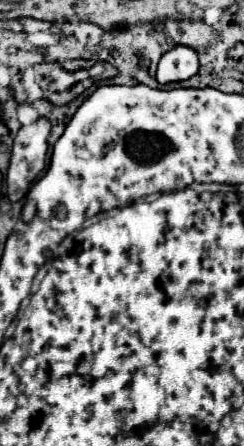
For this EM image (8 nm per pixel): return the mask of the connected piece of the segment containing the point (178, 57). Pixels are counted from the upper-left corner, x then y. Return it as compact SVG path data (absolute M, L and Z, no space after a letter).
M177 45L161 57L156 79L160 84L183 81L183 79L193 77L197 69L199 69L199 57L195 49L187 45Z

